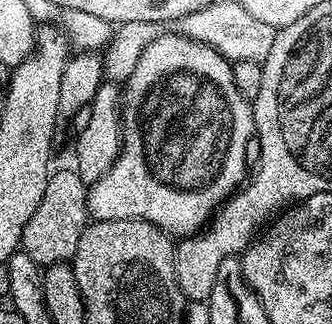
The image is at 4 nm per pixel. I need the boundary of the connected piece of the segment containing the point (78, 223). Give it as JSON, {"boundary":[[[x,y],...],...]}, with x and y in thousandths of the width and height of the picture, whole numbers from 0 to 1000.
{"boundary":[[[205,522],[145,537],[136,571],[136,608],[123,608],[123,633],[111,633],[111,657],[87,670],[87,694],[69,710],[63,772],[87,781],[99,806],[139,830],[163,812],[211,815],[232,781],[235,747],[262,704],[268,654],[262,645],[265,568],[250,562],[235,528]]]}

